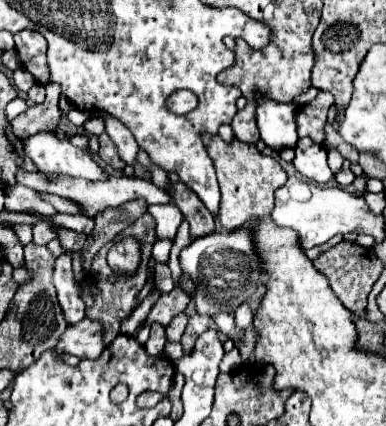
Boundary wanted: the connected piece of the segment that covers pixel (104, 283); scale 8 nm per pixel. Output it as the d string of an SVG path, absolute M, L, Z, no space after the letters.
M108 245L102 247L96 253L96 257L92 261L92 267L90 267L90 277L94 279L94 283L96 283L96 287L100 291L94 295L94 305L86 309L86 317L92 319L92 321L102 323L102 341L104 341L104 345L110 345L118 337L118 333L120 333L120 323L124 319L128 319L130 313L138 307L138 293L140 293L140 289L146 283L148 267L144 267L144 273L136 273L130 279L118 279L118 275L114 275L110 271L108 263L106 263L106 253L108 253Z

